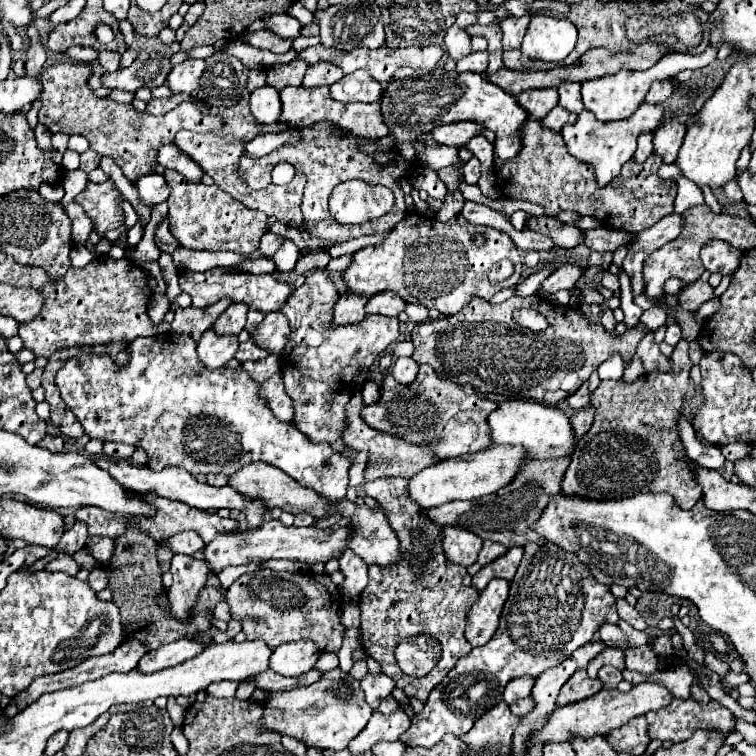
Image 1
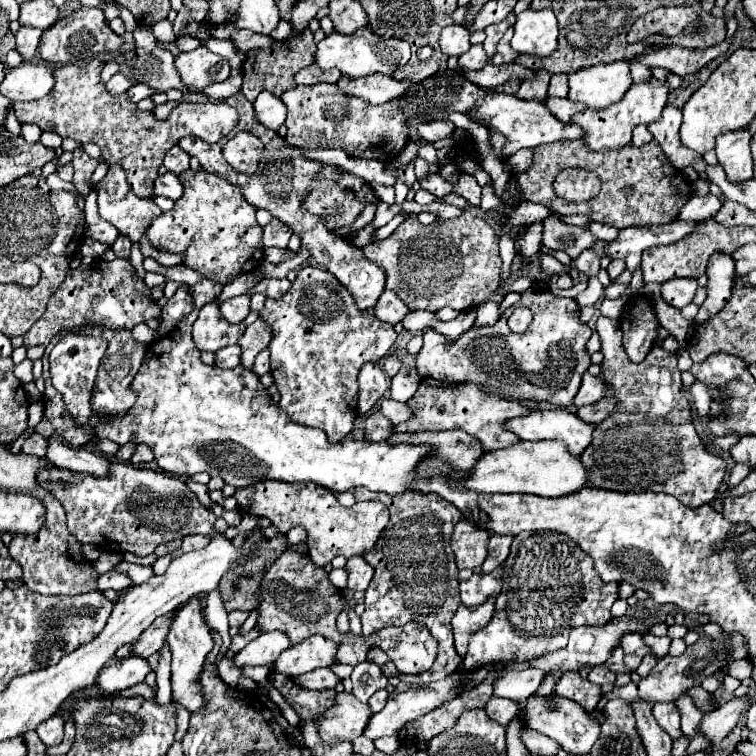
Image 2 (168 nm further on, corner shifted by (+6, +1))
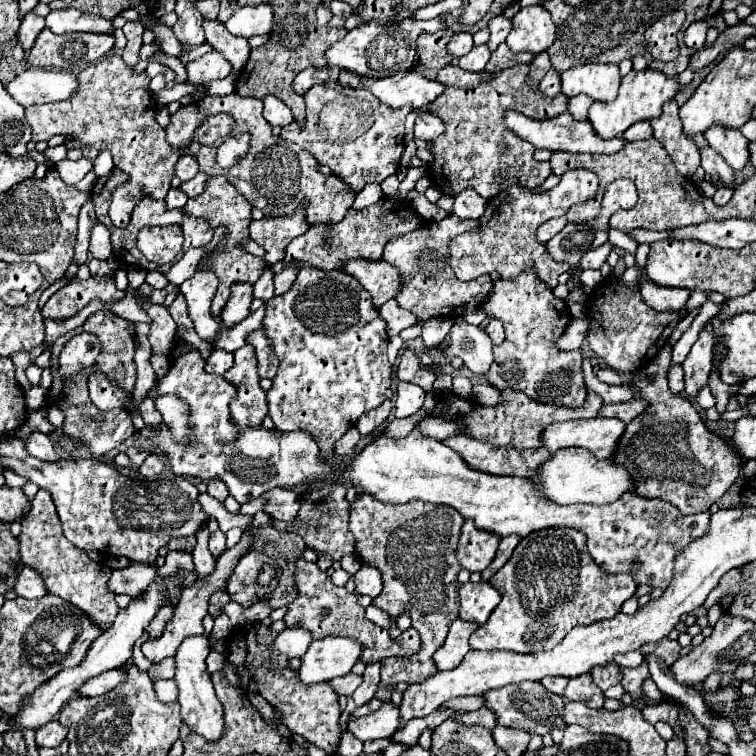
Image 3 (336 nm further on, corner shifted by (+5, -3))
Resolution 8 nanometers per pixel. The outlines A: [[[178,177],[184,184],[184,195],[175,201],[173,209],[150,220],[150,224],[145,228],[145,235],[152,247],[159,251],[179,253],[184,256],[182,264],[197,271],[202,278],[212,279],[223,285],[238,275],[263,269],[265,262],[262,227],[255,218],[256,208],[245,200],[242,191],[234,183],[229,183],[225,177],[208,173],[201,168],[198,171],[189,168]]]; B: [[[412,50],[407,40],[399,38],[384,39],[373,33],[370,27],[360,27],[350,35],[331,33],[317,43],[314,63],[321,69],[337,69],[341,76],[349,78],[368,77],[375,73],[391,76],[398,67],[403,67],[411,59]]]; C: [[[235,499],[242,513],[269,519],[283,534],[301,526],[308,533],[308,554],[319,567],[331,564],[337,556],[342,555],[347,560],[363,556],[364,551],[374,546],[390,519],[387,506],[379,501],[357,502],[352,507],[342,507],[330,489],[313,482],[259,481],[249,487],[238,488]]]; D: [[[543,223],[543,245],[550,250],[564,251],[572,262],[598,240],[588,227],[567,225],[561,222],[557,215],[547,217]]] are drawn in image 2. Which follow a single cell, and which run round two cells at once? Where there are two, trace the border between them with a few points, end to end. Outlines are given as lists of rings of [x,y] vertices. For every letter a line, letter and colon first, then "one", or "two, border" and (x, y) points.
A: one
B: one
C: one
D: one

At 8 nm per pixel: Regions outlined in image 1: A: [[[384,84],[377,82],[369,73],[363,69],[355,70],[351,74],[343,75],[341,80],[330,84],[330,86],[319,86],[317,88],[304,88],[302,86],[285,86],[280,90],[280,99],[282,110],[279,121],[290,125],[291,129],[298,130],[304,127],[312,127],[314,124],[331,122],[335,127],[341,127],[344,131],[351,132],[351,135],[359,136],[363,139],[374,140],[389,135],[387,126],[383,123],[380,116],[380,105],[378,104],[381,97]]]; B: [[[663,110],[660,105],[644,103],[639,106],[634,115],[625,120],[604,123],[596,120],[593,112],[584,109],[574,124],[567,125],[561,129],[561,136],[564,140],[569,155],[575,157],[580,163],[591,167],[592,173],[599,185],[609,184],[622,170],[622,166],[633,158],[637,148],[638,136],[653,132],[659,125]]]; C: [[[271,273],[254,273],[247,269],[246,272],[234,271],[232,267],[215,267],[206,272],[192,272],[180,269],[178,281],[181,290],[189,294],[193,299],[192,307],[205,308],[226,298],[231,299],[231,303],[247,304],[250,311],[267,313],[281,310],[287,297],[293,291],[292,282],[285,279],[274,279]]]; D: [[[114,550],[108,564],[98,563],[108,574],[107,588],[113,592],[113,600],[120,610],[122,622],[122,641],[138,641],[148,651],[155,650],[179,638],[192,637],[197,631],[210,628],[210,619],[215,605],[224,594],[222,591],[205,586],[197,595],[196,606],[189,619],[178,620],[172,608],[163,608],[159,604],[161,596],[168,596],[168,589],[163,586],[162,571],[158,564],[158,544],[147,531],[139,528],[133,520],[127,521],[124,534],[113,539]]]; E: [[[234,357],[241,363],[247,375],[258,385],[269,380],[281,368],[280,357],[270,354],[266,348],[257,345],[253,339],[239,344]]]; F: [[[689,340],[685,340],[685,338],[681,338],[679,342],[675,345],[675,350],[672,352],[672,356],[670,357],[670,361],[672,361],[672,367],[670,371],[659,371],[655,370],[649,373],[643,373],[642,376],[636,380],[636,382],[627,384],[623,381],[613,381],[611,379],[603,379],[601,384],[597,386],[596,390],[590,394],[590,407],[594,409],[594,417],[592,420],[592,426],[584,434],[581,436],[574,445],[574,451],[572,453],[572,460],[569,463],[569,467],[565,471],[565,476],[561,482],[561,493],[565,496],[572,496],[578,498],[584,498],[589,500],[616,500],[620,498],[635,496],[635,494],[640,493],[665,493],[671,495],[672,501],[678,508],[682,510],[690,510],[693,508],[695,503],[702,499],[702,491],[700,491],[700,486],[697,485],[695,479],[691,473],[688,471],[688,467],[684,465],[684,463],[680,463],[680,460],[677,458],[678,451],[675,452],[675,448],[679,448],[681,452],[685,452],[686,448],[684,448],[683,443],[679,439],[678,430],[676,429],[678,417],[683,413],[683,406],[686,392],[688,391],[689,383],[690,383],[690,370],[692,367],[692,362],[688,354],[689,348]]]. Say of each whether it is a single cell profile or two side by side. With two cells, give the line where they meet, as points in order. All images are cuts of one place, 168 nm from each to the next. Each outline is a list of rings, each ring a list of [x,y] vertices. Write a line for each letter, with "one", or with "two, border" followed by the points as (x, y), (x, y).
A: two, border (328, 86), (329, 93), (343, 103), (377, 101)
B: one
C: one
D: one
E: two, border (270, 354), (255, 360), (248, 360), (242, 365)
F: one

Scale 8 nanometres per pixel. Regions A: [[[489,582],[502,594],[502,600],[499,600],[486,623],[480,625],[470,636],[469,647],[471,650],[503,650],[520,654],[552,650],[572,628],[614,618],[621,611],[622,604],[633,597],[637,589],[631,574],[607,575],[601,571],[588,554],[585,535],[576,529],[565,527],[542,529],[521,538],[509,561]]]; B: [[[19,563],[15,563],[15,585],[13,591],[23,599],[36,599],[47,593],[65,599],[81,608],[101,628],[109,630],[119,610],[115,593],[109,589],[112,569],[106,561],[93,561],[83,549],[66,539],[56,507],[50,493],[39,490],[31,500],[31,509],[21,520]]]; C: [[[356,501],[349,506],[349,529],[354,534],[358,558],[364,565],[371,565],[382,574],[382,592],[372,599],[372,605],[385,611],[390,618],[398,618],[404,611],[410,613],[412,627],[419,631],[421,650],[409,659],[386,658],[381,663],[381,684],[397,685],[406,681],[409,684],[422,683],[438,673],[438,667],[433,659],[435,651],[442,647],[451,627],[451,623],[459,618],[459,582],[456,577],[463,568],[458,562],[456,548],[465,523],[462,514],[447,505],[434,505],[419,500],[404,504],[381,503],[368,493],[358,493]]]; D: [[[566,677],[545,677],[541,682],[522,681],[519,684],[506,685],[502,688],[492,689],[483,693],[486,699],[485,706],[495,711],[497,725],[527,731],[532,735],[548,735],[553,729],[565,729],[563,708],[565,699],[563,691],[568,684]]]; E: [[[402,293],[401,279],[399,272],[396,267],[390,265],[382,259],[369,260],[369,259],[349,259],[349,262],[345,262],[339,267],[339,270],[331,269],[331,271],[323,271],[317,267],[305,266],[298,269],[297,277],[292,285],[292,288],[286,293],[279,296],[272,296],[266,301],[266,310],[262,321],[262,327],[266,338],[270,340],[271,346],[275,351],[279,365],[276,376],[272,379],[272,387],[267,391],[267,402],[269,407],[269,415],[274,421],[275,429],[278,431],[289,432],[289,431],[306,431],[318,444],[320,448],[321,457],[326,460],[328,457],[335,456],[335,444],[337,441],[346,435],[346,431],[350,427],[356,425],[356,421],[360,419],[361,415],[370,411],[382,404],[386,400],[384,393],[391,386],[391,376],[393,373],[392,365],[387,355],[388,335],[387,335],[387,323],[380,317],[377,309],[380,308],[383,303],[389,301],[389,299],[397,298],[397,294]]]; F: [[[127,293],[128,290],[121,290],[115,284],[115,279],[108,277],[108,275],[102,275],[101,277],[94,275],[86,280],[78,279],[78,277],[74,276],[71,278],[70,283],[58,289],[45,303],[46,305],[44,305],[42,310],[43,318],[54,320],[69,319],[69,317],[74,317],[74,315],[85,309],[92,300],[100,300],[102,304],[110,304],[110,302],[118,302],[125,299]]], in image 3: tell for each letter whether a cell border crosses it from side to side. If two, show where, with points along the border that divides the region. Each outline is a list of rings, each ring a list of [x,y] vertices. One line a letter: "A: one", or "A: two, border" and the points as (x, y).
A: one
B: two, border (18, 563), (23, 563), (33, 568), (41, 577), (43, 587), (47, 592)
C: one
D: two, border (541, 682), (548, 690), (562, 696)
E: two, border (338, 270), (350, 274), (357, 280), (370, 296), (371, 302), (376, 309)
F: one

